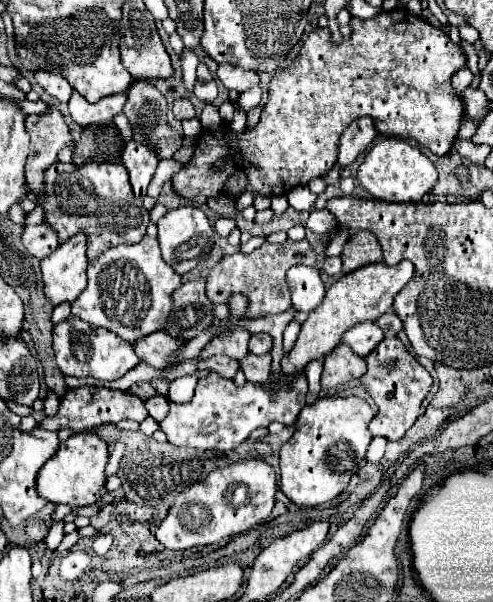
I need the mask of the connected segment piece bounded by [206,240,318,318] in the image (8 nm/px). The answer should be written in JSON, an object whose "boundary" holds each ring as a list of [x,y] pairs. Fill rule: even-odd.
{"boundary":[[[308,240],[300,242],[284,242],[284,244],[262,244],[258,250],[250,254],[236,252],[232,256],[224,256],[208,274],[206,294],[214,304],[228,304],[234,294],[242,294],[248,298],[246,318],[260,318],[270,314],[286,312],[292,305],[289,288],[286,282],[288,268],[296,264],[316,266],[316,252]]]}

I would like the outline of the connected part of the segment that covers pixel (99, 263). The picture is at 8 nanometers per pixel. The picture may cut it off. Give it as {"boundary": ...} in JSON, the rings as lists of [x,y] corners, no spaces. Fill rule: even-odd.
{"boundary":[[[144,236],[138,244],[120,244],[104,252],[88,266],[86,292],[72,304],[72,314],[92,326],[102,326],[130,344],[156,330],[164,330],[172,312],[172,294],[182,286],[182,276],[170,268],[158,248],[156,238]]]}

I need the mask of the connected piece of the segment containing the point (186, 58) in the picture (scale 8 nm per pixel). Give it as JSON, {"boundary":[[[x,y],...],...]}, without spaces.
{"boundary":[[[192,50],[182,52],[182,72],[184,72],[184,86],[188,92],[194,90],[194,82],[196,82],[196,66],[198,66],[198,58]]]}

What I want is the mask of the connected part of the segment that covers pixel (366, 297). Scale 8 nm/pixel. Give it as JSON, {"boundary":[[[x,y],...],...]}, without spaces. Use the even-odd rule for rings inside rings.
{"boundary":[[[402,260],[396,266],[388,266],[384,262],[378,264],[366,264],[350,274],[342,274],[338,282],[334,282],[326,290],[324,302],[308,316],[308,320],[302,324],[302,330],[298,334],[298,340],[290,354],[282,358],[280,366],[284,372],[302,372],[302,368],[314,360],[322,358],[328,352],[336,348],[340,342],[342,332],[350,330],[352,326],[360,322],[376,322],[384,312],[392,308],[394,296],[400,292],[402,286],[408,284],[408,280],[414,276],[414,264],[408,260]]]}

